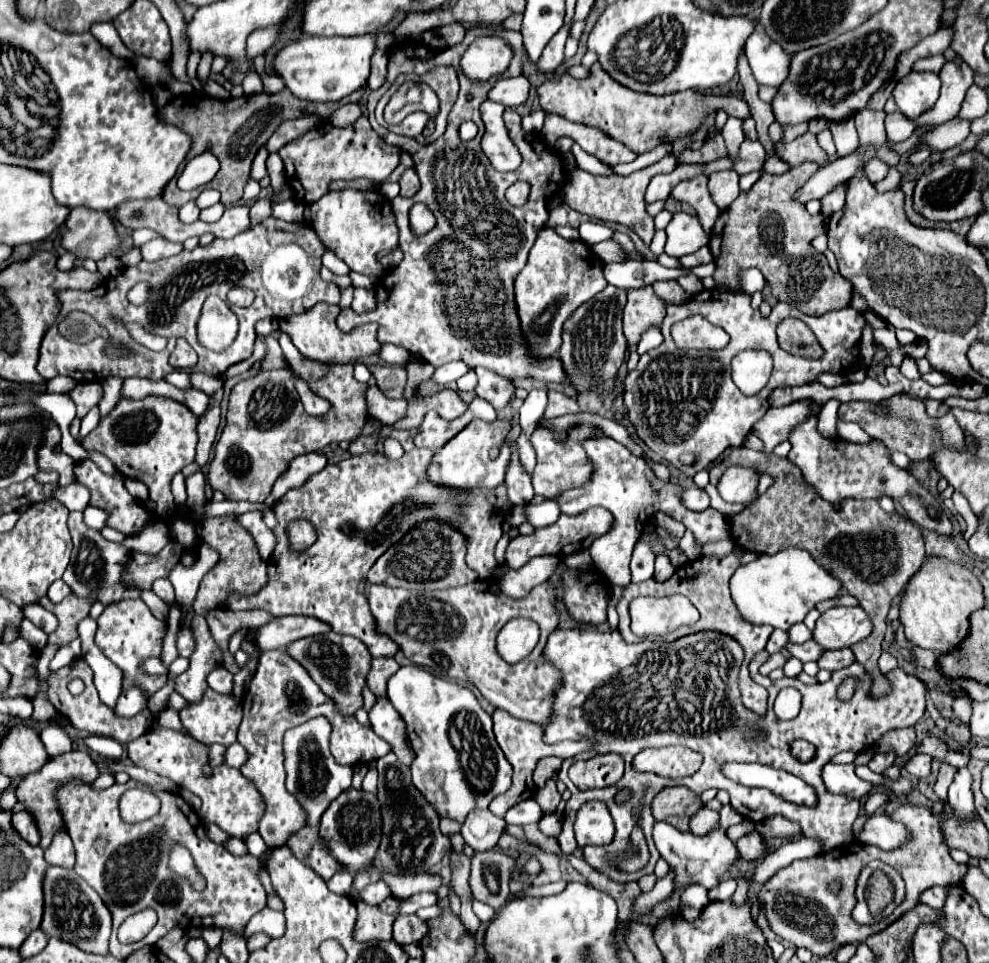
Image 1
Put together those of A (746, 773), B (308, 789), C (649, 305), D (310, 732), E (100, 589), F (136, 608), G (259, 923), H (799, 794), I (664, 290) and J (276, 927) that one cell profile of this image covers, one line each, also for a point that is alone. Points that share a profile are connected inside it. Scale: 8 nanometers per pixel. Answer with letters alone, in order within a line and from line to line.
A H
B D
C
E
F
G J
I

